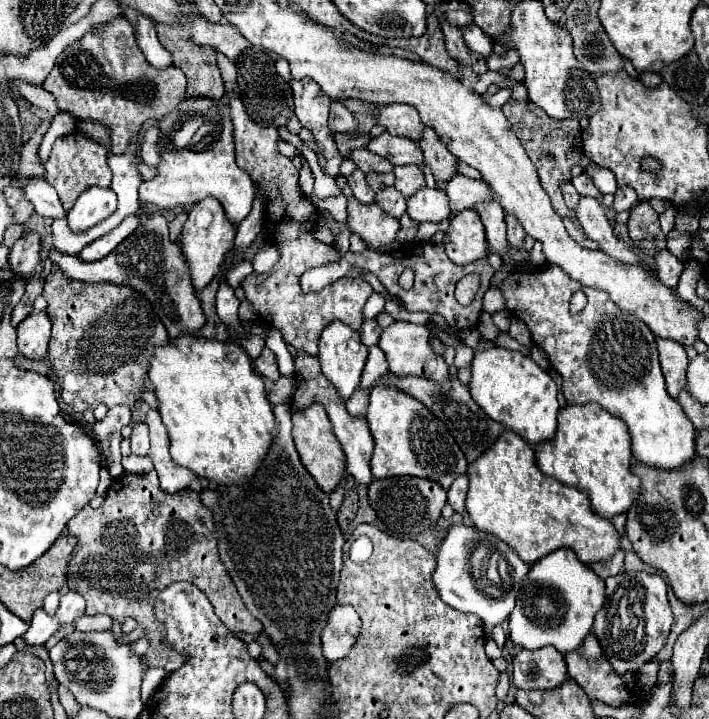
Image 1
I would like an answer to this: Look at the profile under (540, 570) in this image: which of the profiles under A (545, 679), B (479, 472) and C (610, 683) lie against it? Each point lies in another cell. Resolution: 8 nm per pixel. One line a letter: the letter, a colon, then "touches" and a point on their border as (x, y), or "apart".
A: touches (541, 647)
B: touches (560, 548)
C: touches (579, 645)

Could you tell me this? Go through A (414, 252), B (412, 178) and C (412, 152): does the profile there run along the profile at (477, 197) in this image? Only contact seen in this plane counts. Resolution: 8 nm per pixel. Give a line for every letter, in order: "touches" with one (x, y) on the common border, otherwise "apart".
A: apart
B: apart
C: apart

